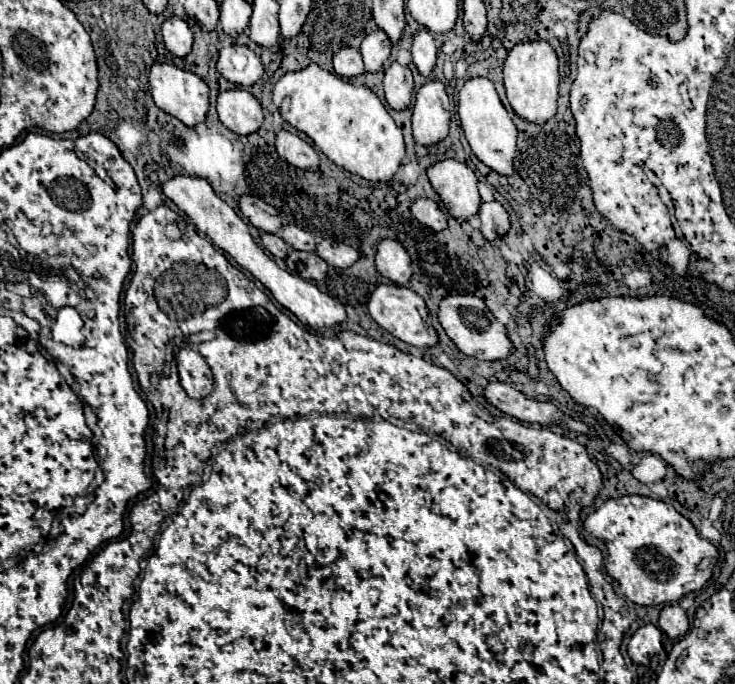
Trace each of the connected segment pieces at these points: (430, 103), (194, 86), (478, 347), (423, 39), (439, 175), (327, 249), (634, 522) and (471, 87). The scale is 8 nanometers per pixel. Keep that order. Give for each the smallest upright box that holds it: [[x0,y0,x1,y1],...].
[[413,81,449,145],[149,63,209,127],[439,295,513,361],[411,31,437,77],[427,159,481,221],[317,239,359,269],[585,495,719,606],[459,77,517,177]]

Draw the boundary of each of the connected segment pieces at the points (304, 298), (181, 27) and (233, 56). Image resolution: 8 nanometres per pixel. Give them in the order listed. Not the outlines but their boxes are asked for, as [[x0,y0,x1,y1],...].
[[163,175,347,331],[161,17,193,59],[217,45,263,85]]

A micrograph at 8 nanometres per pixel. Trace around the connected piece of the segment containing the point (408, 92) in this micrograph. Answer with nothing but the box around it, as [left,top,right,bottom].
[385,63,413,111]

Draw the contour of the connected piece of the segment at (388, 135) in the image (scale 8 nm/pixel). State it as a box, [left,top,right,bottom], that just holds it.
[273,65,405,181]

